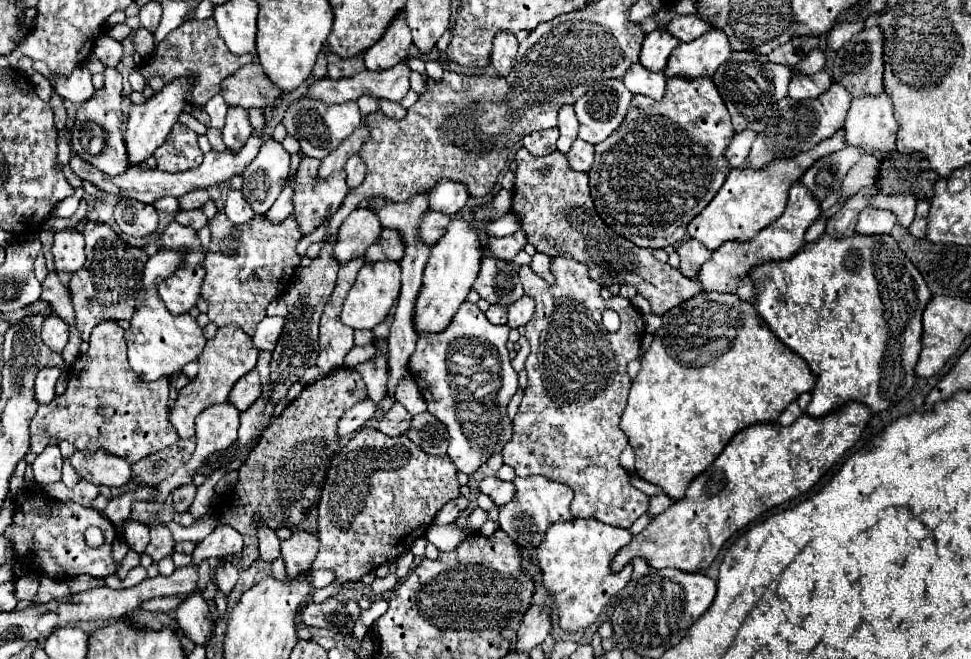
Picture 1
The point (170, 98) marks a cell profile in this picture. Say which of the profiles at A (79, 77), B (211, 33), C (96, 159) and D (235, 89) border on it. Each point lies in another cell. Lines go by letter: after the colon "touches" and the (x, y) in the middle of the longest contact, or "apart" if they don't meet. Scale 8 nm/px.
A: apart
B: touches (190, 87)
C: touches (124, 145)
D: apart

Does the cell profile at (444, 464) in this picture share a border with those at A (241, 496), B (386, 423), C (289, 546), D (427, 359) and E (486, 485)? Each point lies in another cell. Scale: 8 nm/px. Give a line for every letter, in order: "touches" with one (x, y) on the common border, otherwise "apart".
A: touches (325, 479)
B: touches (387, 434)
C: touches (318, 549)
D: touches (452, 462)
E: apart

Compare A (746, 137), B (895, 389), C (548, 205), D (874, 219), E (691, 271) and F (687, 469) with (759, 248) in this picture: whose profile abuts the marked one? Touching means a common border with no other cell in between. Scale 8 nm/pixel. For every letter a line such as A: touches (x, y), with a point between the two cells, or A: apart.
A: apart
B: touches (777, 260)
C: touches (699, 284)
D: apart
E: touches (703, 264)
F: touches (717, 292)

